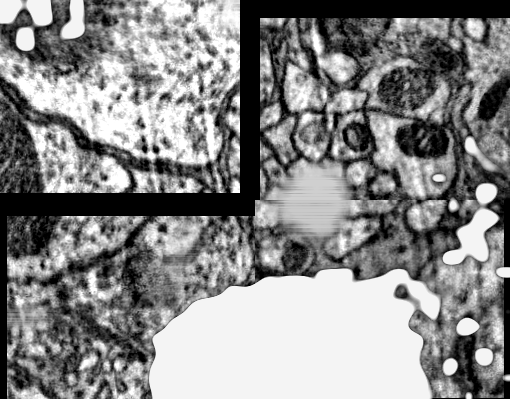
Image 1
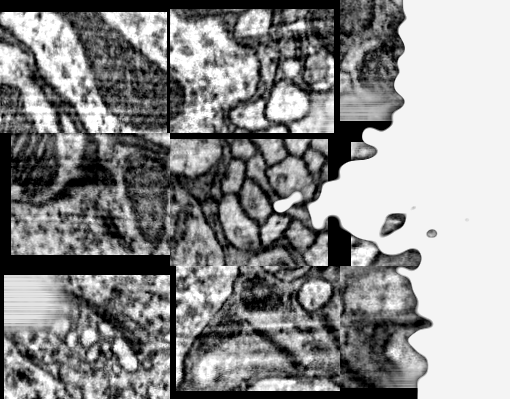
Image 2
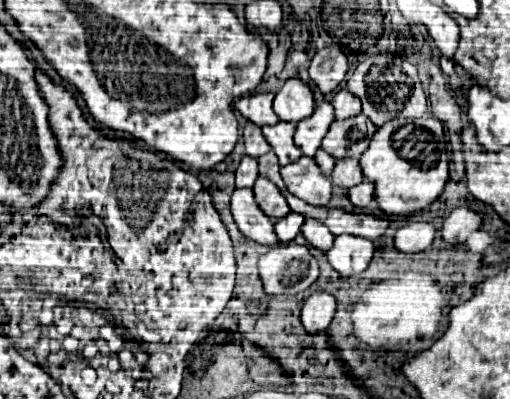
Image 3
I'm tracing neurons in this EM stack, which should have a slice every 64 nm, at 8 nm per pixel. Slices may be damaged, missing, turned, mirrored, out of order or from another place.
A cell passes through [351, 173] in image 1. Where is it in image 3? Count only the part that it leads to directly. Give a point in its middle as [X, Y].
[347, 173]

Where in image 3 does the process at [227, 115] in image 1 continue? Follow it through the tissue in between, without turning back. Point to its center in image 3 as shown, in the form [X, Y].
[256, 145]

